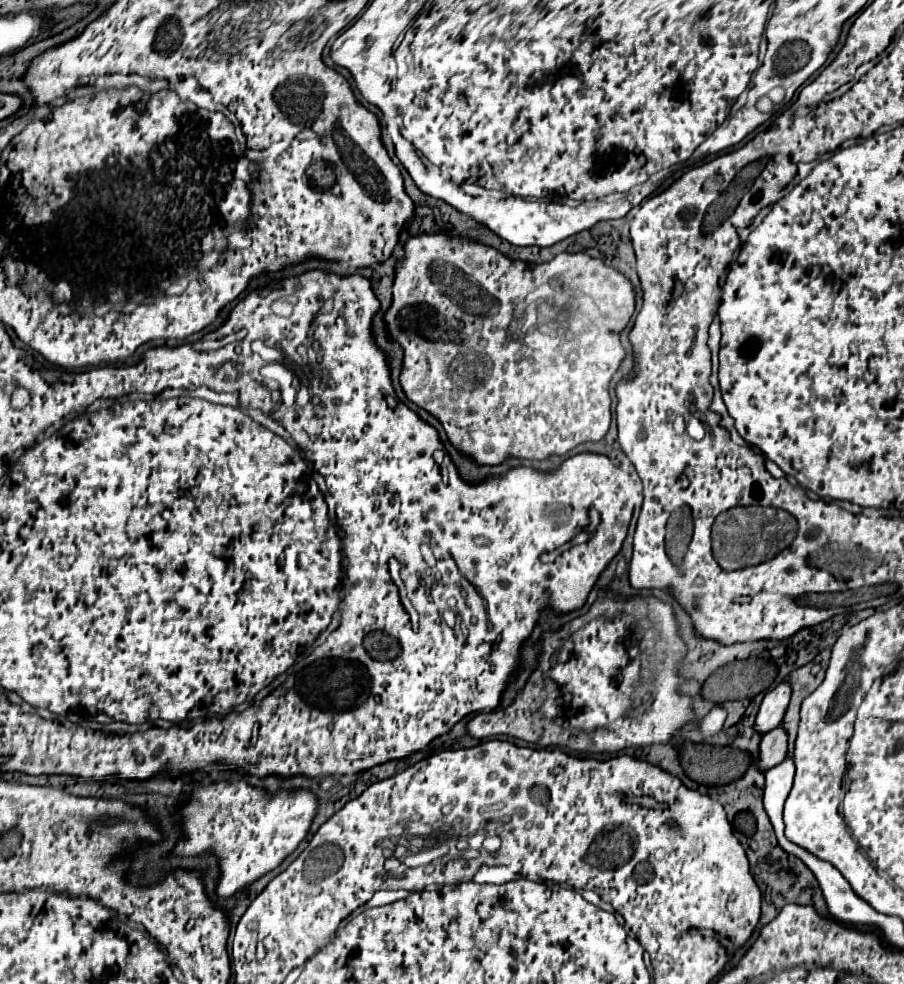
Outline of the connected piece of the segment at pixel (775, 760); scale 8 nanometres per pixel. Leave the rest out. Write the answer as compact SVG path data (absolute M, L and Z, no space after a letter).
M778 725L776 729L772 729L770 733L766 733L762 737L760 769L766 771L766 769L778 765L782 761L782 757L786 757L786 753L788 753L788 733L782 725Z

